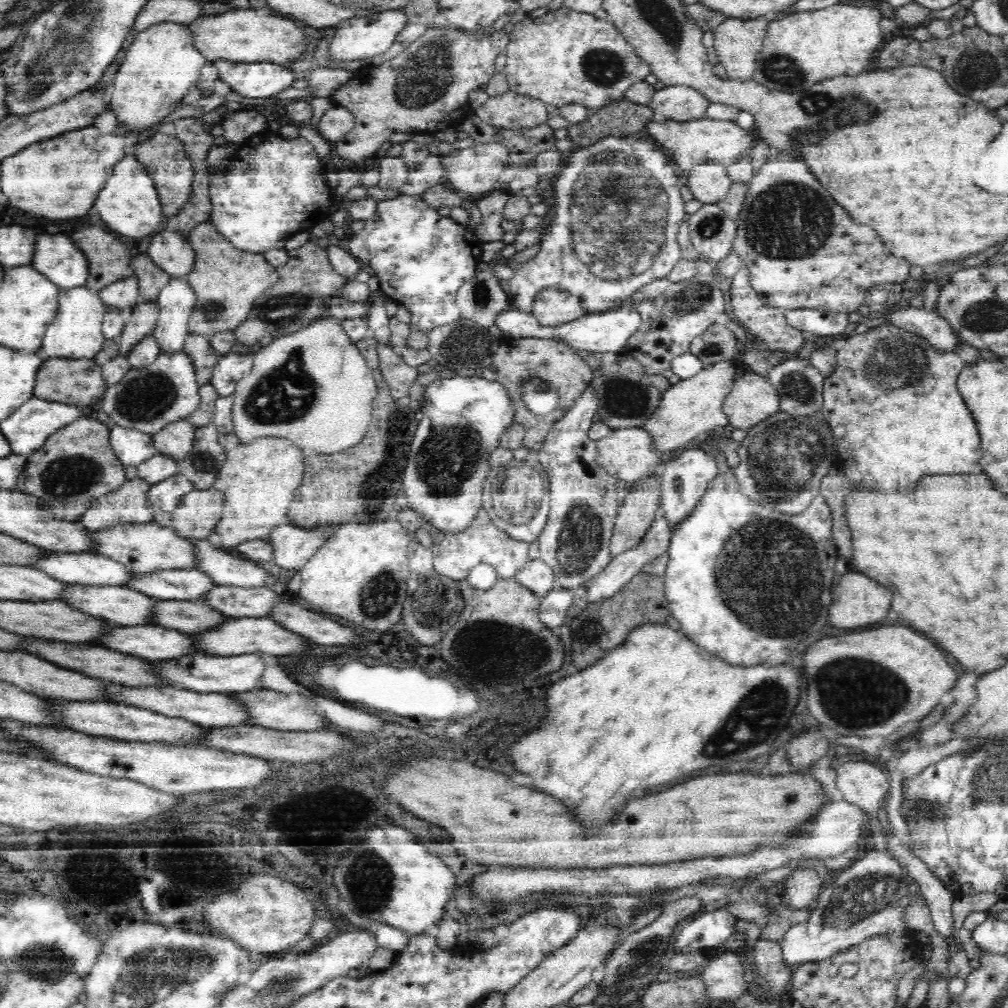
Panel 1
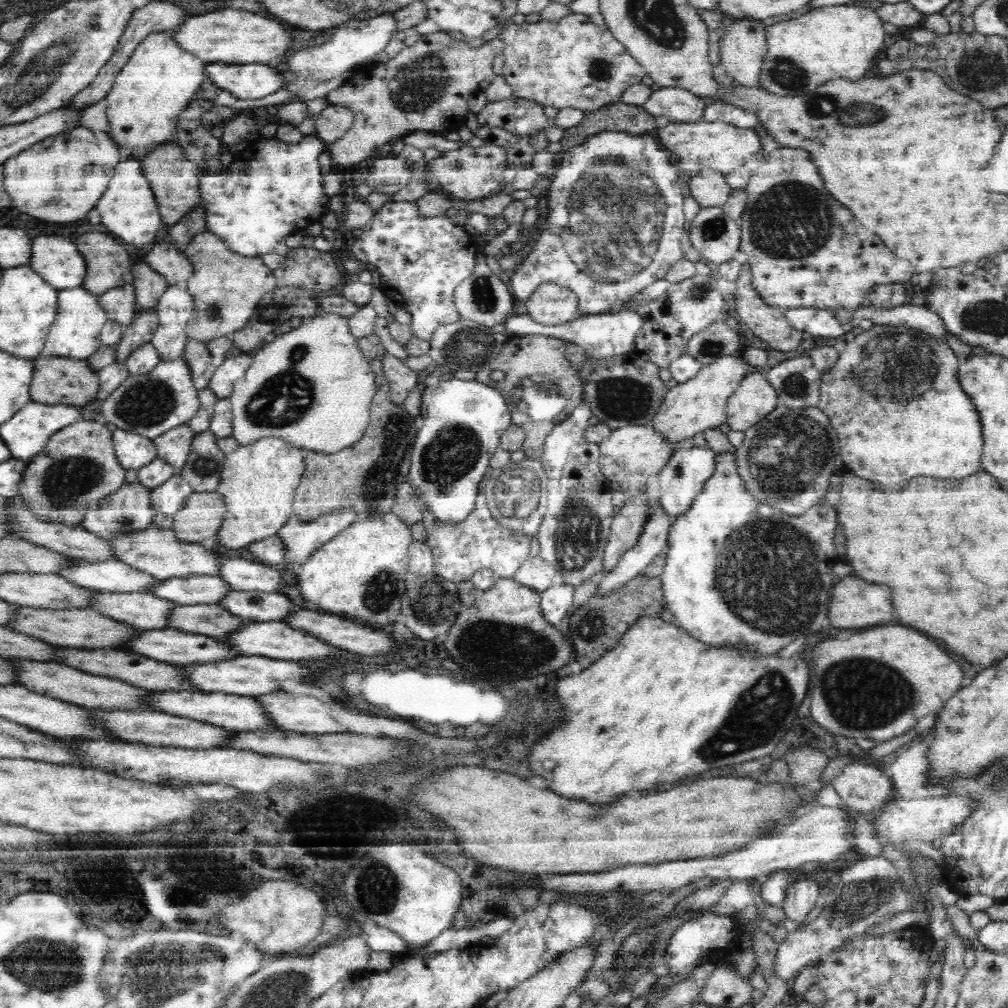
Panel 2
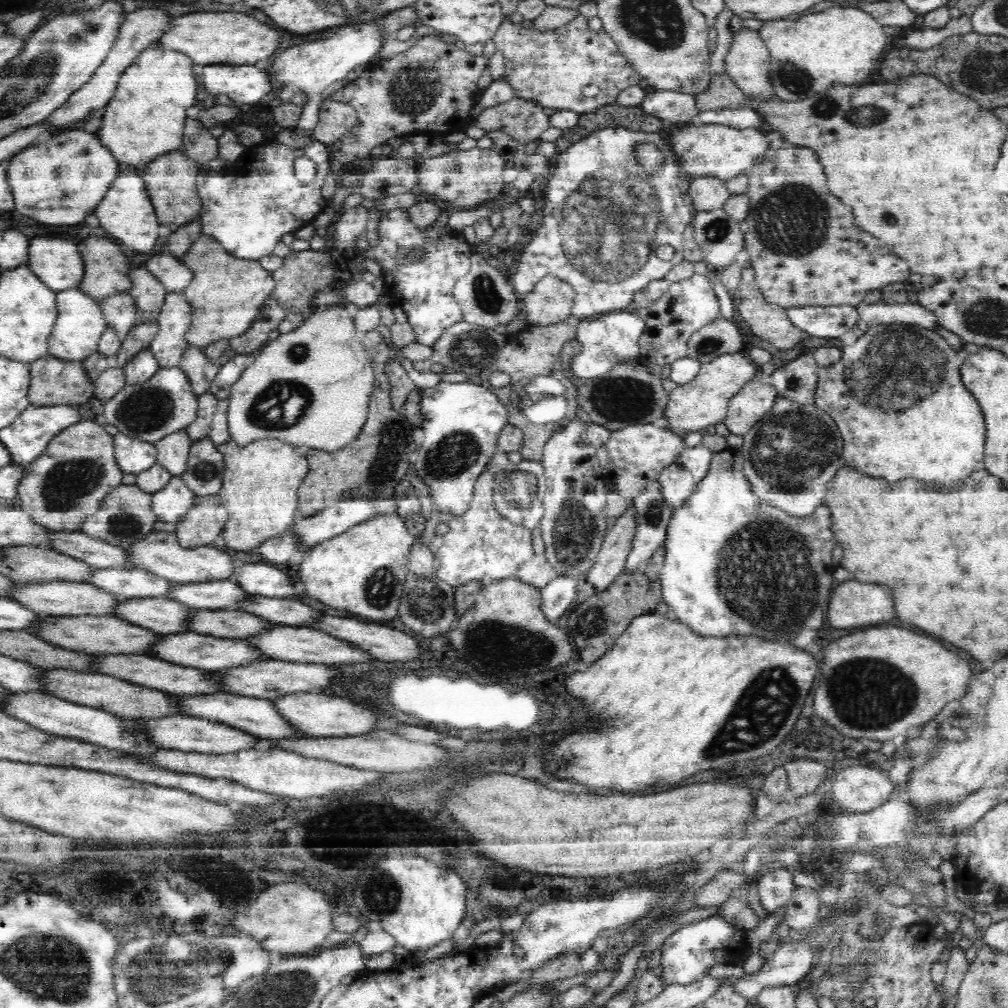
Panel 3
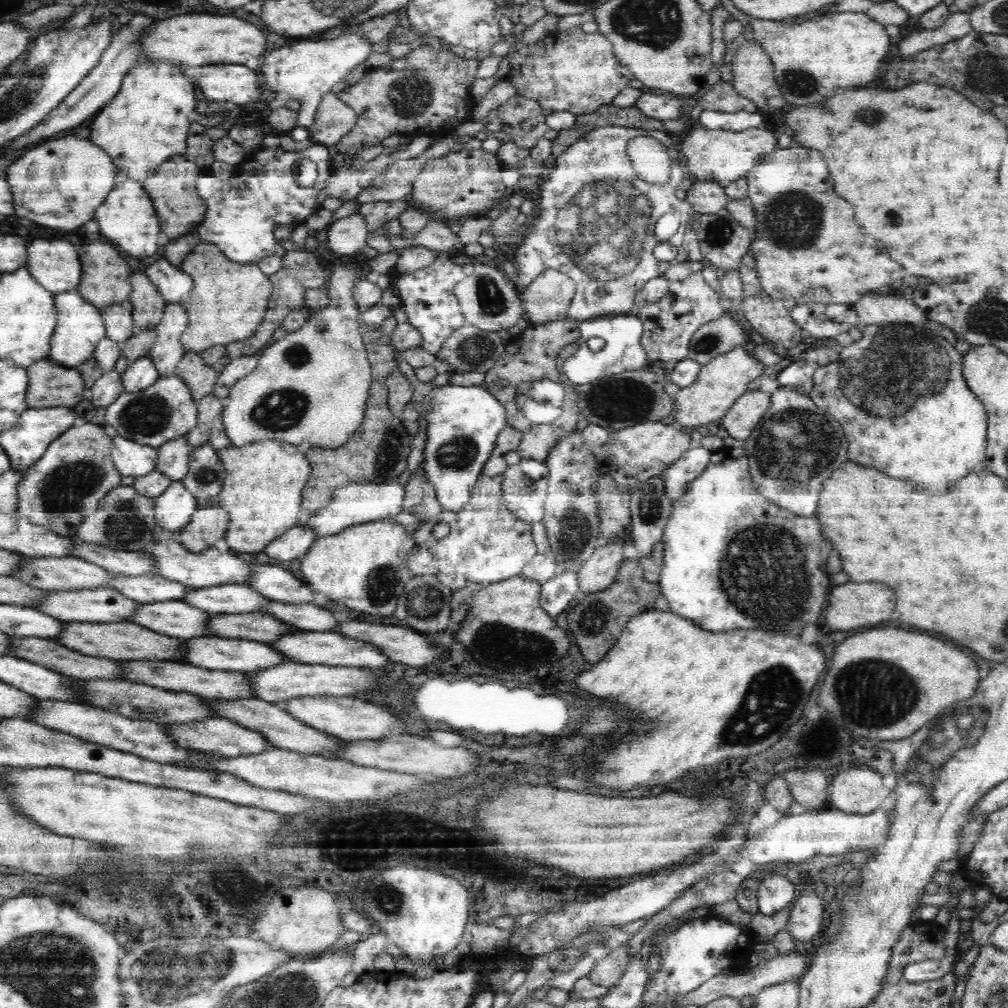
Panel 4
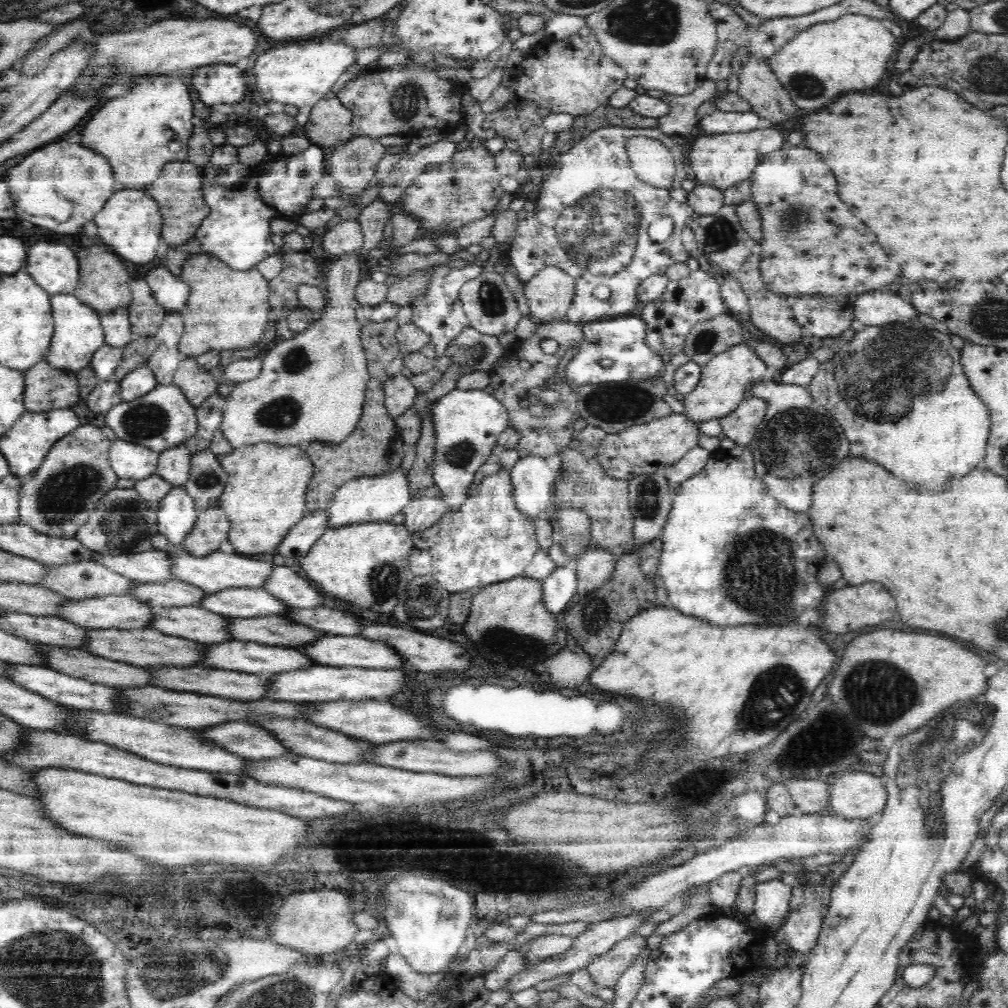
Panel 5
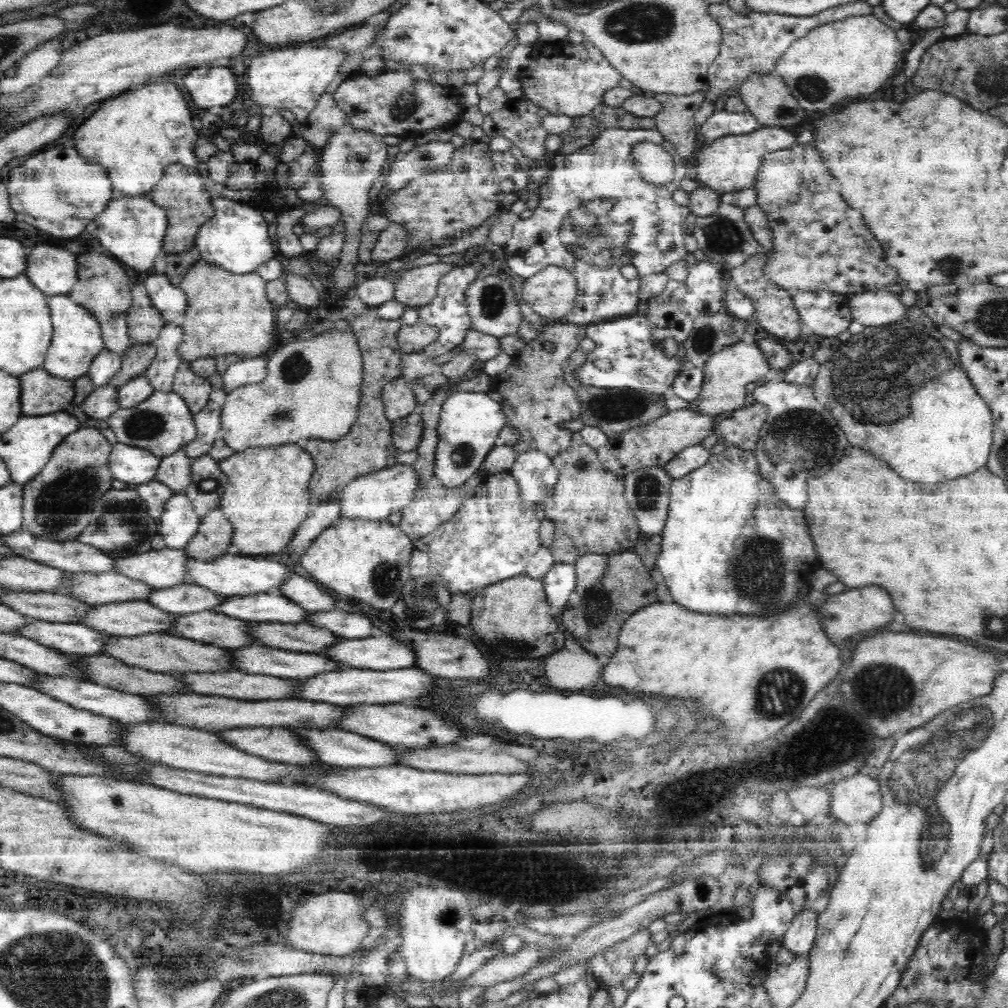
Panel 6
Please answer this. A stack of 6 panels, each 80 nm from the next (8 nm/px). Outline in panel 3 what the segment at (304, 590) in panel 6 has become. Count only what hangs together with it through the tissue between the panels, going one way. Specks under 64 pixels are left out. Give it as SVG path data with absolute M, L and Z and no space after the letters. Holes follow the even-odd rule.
M270 563L234 566L231 580L249 594L297 599L304 593L280 568Z

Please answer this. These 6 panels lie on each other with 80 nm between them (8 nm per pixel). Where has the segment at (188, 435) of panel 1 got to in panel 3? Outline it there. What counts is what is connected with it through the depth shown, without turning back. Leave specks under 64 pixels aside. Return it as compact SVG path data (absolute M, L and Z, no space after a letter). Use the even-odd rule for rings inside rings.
M178 430L155 442L158 449L155 464L163 466L172 476L186 472L187 460L193 441L185 430Z

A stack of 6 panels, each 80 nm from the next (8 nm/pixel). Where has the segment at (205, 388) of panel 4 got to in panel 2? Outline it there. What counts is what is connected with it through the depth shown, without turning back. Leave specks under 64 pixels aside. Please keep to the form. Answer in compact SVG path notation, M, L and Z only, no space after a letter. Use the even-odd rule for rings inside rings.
M189 339L182 356L193 377L193 387L198 391L204 390L209 385L210 379L216 372L217 361L211 355L206 342Z

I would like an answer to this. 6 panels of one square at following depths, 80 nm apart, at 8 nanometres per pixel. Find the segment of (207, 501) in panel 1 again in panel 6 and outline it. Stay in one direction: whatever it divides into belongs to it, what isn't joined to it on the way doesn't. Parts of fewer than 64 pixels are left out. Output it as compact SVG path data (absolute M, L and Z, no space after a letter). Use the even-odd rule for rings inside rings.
M219 509L210 512L206 517L202 518L199 524L198 533L195 534L194 539L186 545L185 552L194 559L206 561L214 560L216 556L222 556L228 552L228 546L232 544L235 529L233 524L229 522L228 518Z

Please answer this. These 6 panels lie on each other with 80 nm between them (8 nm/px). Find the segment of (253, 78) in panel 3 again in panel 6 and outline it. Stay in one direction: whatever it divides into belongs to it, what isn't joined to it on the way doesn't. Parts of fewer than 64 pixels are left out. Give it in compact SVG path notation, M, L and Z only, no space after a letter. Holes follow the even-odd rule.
M200 66L190 74L186 74L182 82L188 96L200 109L212 106L224 108L230 105L239 89L236 76L224 66L214 66L214 68Z

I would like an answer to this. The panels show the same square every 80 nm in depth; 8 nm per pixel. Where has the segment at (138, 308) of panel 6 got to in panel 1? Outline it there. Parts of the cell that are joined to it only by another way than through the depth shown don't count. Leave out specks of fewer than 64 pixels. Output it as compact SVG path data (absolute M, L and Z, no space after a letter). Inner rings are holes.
M147 253L132 257L131 265L139 282L140 301L156 301L159 292L168 284L171 276L154 264Z

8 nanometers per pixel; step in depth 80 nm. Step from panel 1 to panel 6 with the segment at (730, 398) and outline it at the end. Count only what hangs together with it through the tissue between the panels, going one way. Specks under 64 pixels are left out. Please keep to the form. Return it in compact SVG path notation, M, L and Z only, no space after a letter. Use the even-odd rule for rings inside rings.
M756 402L751 407L735 409L729 417L722 419L716 426L716 431L724 437L729 445L754 451L760 440L760 428L766 422L768 408Z

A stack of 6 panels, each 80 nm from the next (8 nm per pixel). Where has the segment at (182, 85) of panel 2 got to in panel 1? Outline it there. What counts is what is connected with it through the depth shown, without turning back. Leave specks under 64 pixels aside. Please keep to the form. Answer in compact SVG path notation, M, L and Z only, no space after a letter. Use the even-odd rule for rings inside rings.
M164 21L138 32L126 56L115 73L110 94L109 109L123 126L120 134L136 134L154 128L185 101L196 94L200 70L207 64L197 48L190 26L181 22Z

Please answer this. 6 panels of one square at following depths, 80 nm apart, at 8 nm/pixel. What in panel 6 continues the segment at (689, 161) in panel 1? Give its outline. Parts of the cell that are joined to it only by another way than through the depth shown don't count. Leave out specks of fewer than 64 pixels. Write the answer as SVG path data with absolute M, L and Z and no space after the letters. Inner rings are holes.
M768 126L748 132L746 134L730 134L718 140L710 142L710 146L704 146L698 152L696 162L696 180L702 182L702 186L713 188L719 193L746 190L754 187L754 180L758 175L764 158L770 153L796 144L796 135L784 128Z

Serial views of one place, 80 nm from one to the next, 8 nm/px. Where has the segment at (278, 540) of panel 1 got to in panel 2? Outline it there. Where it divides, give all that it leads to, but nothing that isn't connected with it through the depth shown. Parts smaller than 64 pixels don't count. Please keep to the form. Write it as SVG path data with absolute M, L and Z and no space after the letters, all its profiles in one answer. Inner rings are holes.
M352 510L333 512L332 515L310 522L302 522L292 516L290 522L276 534L286 547L285 563L304 564L317 548L335 538L352 523L361 520L359 513Z

